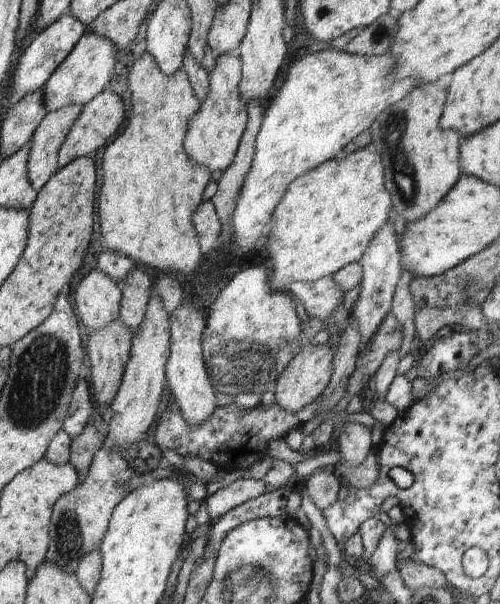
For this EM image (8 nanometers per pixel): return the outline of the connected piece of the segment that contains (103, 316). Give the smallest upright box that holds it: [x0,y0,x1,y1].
[74,268,121,332]

